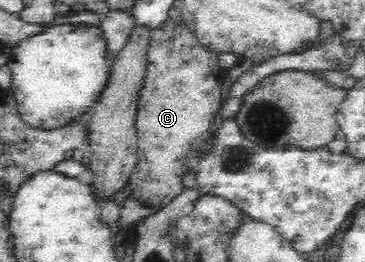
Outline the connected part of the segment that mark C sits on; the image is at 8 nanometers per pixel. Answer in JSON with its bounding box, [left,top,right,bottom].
[129,17,227,209]

